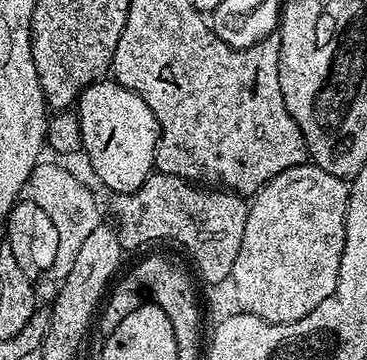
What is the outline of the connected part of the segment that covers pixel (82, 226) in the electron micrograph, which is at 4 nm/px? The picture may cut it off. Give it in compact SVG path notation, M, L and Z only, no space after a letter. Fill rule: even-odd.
M41 164L34 165L28 178L29 186L33 189L31 200L39 204L43 212L47 212L47 217L59 232L59 249L55 251L51 274L55 276L54 279L60 280L67 276L67 272L71 272L71 264L75 264L75 256L79 256L79 248L83 248L87 236L91 236L91 232L102 225L101 210L92 192L71 171L61 166L49 166L44 170Z

